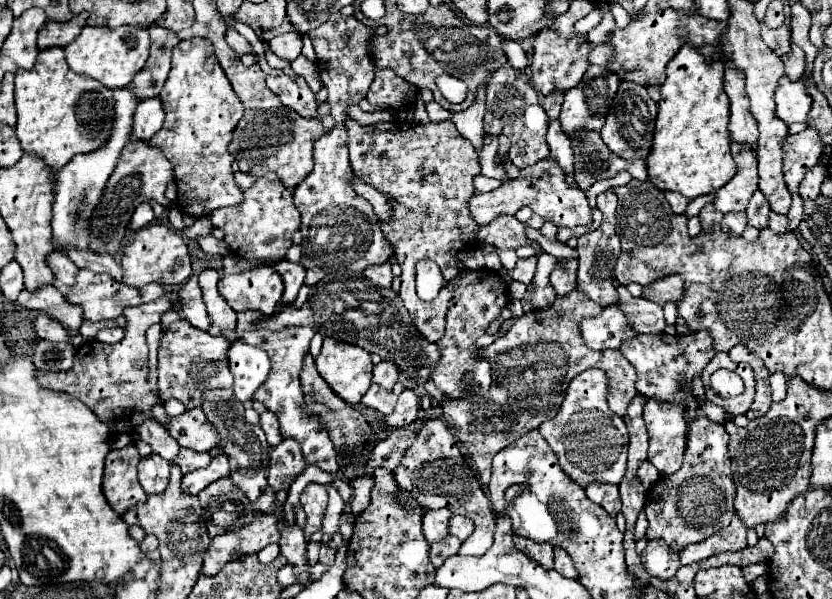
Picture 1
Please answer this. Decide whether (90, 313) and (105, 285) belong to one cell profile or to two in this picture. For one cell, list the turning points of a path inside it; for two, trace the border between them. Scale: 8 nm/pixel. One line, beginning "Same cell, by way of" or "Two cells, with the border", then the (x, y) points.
Same cell, by way of (94, 299)

